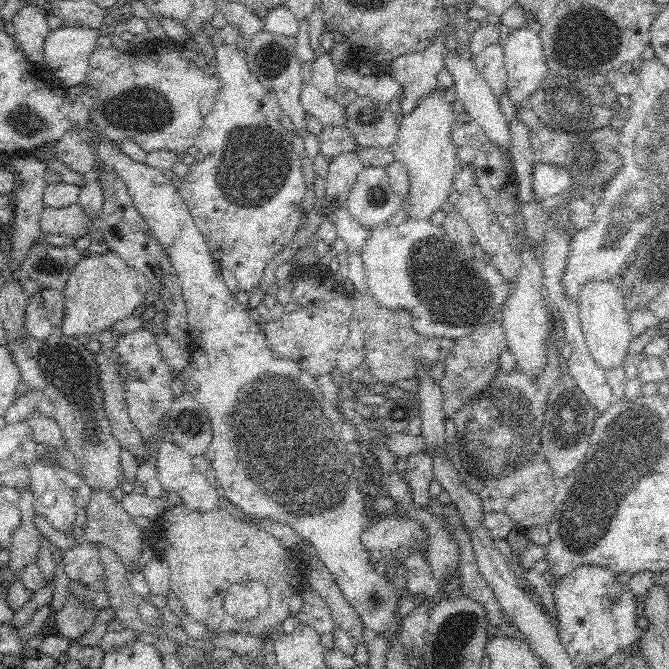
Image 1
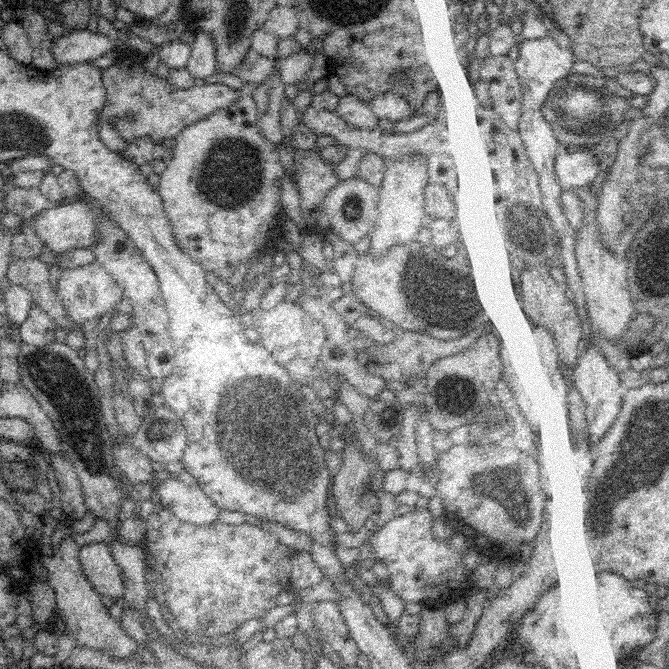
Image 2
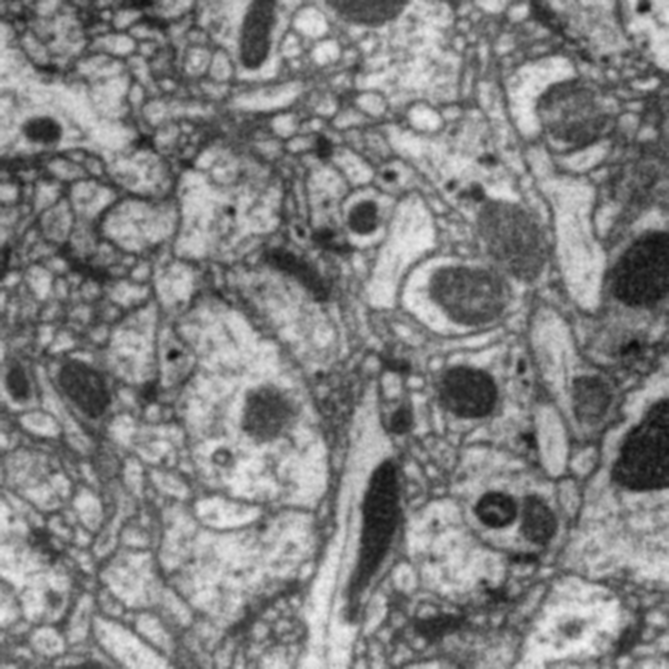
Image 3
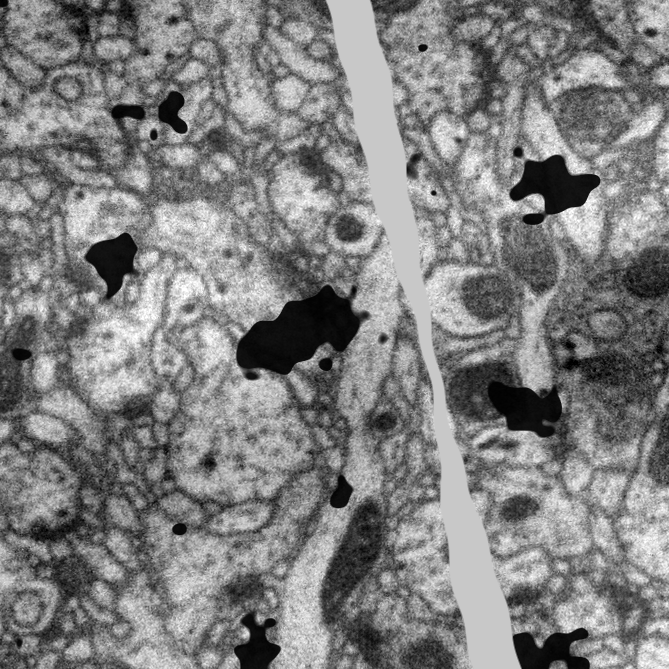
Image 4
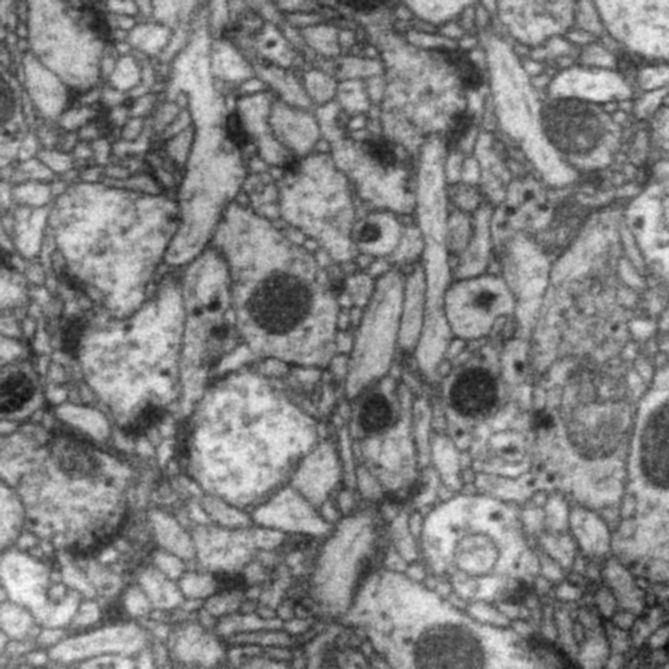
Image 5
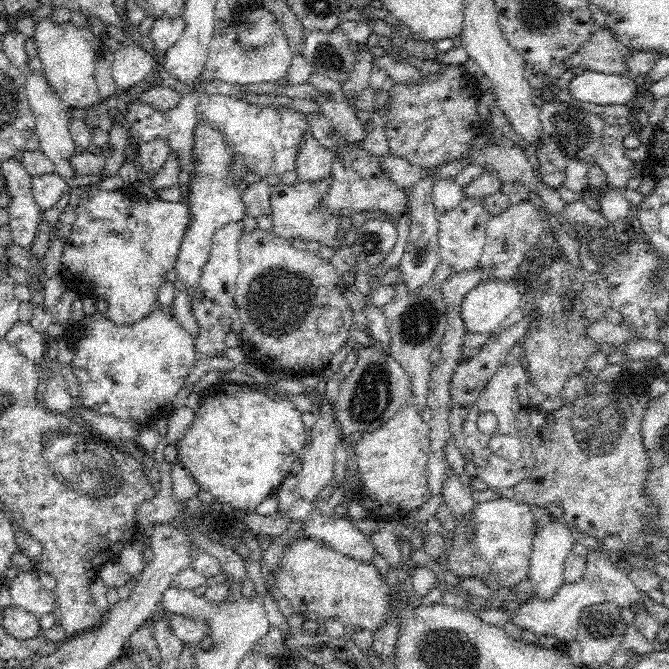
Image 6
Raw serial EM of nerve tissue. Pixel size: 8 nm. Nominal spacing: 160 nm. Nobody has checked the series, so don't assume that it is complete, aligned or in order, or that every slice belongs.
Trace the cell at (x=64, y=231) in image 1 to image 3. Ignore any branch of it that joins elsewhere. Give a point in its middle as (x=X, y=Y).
(x=134, y=225)

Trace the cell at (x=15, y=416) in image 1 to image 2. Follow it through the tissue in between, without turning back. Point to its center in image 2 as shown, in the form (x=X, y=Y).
(x=16, y=401)

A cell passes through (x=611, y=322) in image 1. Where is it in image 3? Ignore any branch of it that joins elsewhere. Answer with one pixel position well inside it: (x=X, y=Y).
(x=581, y=261)

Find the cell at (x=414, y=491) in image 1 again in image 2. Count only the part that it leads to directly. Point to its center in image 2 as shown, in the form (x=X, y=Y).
(x=409, y=456)

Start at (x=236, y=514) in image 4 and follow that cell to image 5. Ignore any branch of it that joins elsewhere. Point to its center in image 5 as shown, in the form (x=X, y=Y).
(x=287, y=510)

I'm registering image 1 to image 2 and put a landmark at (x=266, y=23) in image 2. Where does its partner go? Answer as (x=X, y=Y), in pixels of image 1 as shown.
(x=291, y=18)

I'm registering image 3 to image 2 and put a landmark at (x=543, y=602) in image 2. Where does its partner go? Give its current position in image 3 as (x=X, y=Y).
(x=561, y=598)

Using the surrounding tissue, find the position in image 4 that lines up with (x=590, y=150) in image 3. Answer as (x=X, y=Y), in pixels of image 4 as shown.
(x=603, y=147)

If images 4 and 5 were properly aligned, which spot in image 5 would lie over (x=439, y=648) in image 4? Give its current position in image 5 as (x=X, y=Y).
(x=463, y=642)

